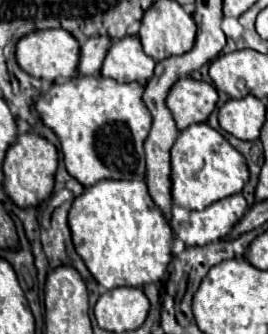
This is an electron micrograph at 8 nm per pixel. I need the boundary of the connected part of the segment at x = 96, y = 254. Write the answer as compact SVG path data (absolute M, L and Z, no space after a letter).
M105 179L83 191L69 211L75 251L105 289L159 283L171 261L173 229L151 199L145 181Z

